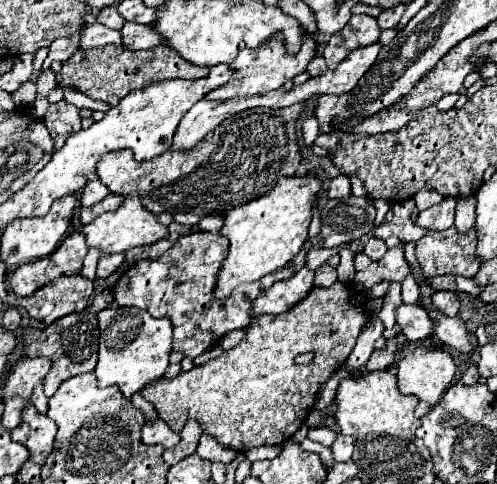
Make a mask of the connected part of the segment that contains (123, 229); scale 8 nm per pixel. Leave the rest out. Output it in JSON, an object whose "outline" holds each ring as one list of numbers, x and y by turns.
{"outline":[[129,194,117,212,107,212,107,214,97,216,91,224,81,226,81,234,85,234,89,248,97,248,101,256,107,256,115,252,127,252,135,246,143,246,143,244,151,244,161,238,167,238,169,230,167,226,159,224,149,210,143,208,137,194]]}

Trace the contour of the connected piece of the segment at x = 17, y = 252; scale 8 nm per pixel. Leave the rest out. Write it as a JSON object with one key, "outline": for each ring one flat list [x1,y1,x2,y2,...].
{"outline":[[77,192,67,194,67,198,59,198,59,202,53,204,53,208,47,216,21,218,21,220,15,218,15,222,9,222,3,236,1,236,1,260,7,266,21,266,21,264,27,264,27,262,33,262,33,260,39,260,39,258,51,254,69,230,75,202,77,202]]}

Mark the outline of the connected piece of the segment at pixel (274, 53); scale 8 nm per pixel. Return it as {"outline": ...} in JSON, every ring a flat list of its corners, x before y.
{"outline":[[279,36,271,38,269,42,265,42,261,48,257,50,249,50,247,46,239,48,239,54,235,58,231,66,231,82,211,90,211,94,207,94,207,100,231,100,231,98,239,98,239,96,257,96,257,94,267,94,271,90,281,88,287,80,293,80,297,74,305,72,309,60,315,56,315,40,311,36,305,38,301,50,293,56,285,54,283,48,283,40]]}

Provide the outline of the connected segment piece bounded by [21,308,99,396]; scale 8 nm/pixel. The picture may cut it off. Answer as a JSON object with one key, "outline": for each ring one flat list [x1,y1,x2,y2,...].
{"outline":[[85,308,81,314,71,314,67,318,59,318,59,322,53,322,51,326,45,328,25,328,21,334,21,344,25,350,27,358,49,358,53,362,49,374,43,380,45,386,45,396,53,396,55,390,63,380,69,376,93,372,97,364,97,344,99,344,99,328,97,328,97,318,91,308]]}

